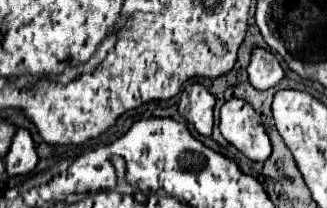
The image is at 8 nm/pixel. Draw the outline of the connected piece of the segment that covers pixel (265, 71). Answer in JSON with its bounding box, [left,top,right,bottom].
[248,48,284,90]

